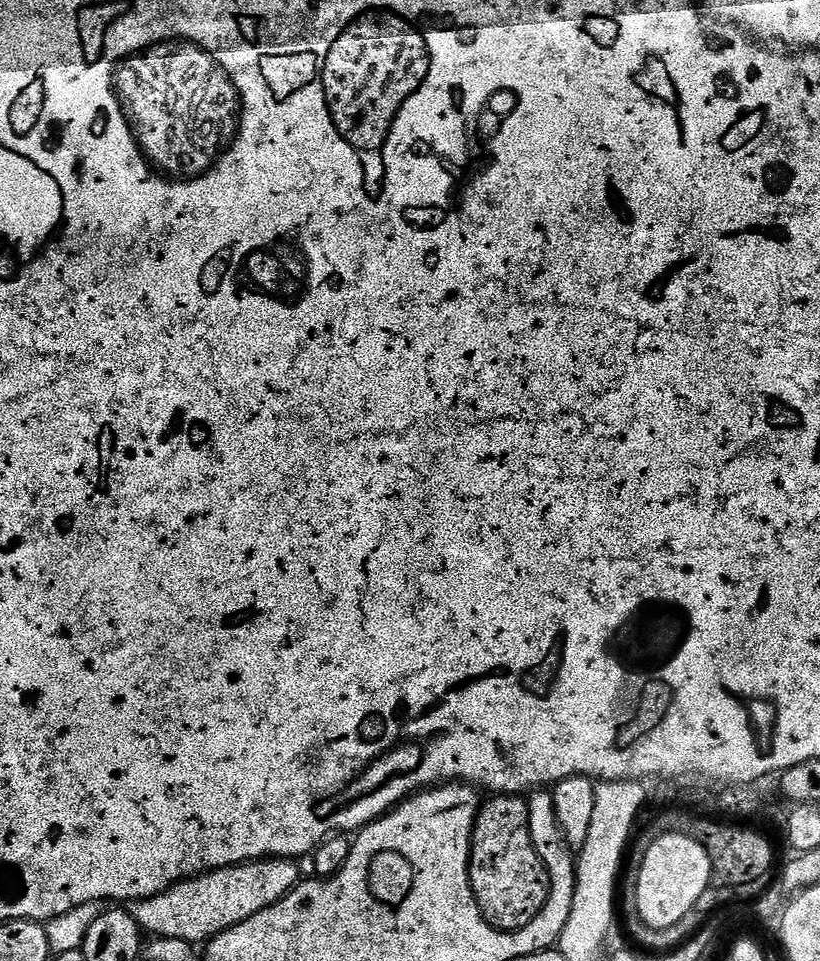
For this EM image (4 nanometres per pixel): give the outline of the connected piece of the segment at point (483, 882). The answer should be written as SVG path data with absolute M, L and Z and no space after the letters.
M498 794L489 797L476 815L468 857L471 892L479 912L492 928L500 932L524 929L549 900L548 868L533 845L529 806L520 797Z

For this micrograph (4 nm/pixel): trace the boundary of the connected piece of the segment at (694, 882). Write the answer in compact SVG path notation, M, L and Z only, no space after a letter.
M667 832L664 836L657 836L649 843L638 874L638 914L646 926L674 926L674 922L679 922L693 908L694 902L702 898L702 894L711 884L710 854L706 854L706 850L698 841L690 838L687 832Z

